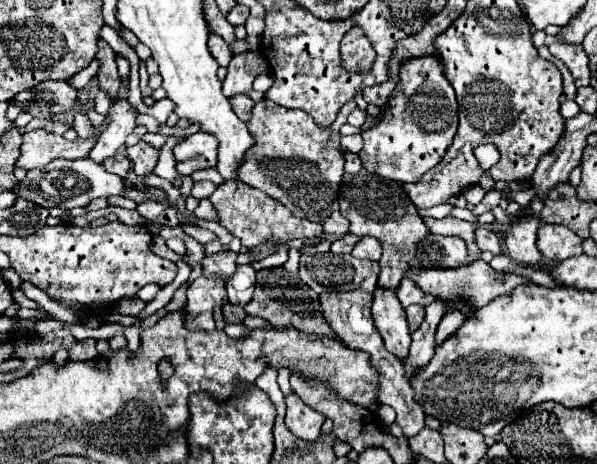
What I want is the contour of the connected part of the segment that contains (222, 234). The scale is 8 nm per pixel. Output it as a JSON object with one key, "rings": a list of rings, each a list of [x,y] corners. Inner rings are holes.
{"rings":[[[196,218],[195,224],[212,231],[223,245],[229,245],[233,238],[233,235],[230,234],[230,232],[228,232],[228,230],[226,230],[226,228],[224,228],[218,222]]]}

